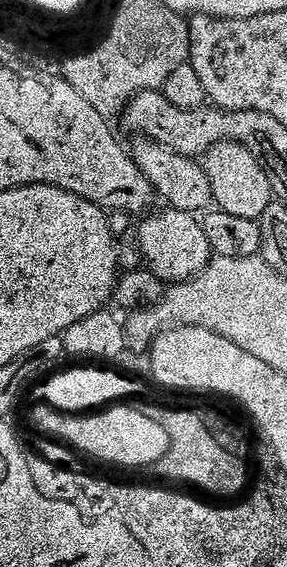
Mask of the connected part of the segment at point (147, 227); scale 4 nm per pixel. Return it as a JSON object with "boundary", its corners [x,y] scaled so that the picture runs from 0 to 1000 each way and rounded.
{"boundary":[[[585,365],[564,376],[533,372],[474,399],[470,416],[488,459],[502,473],[533,480],[554,494],[592,504],[627,503],[634,496],[666,496],[704,481],[746,459],[735,429],[721,429],[721,407],[707,407],[700,390],[652,372]]]}

